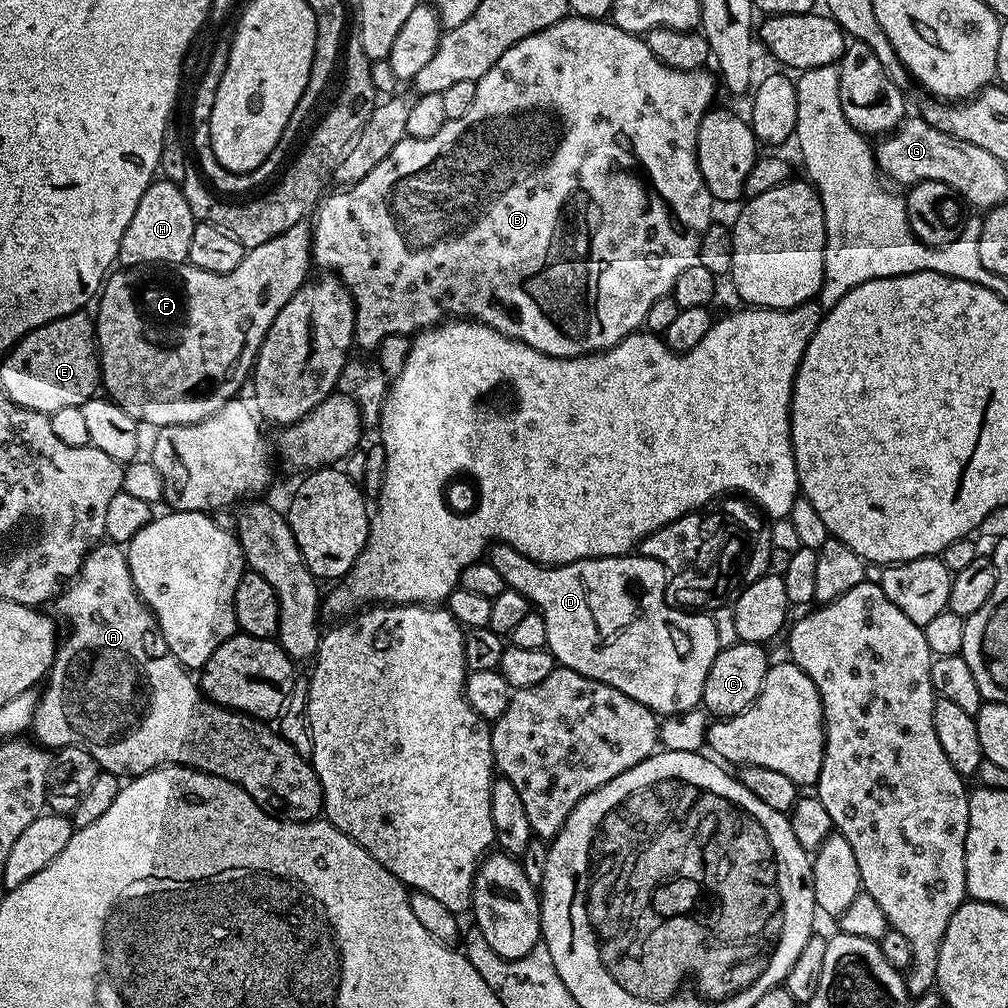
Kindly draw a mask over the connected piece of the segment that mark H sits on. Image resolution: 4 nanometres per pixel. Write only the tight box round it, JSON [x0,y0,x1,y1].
[118,178,197,266]

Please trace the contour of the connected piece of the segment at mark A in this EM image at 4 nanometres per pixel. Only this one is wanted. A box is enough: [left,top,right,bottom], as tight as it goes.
[30,542,324,820]

